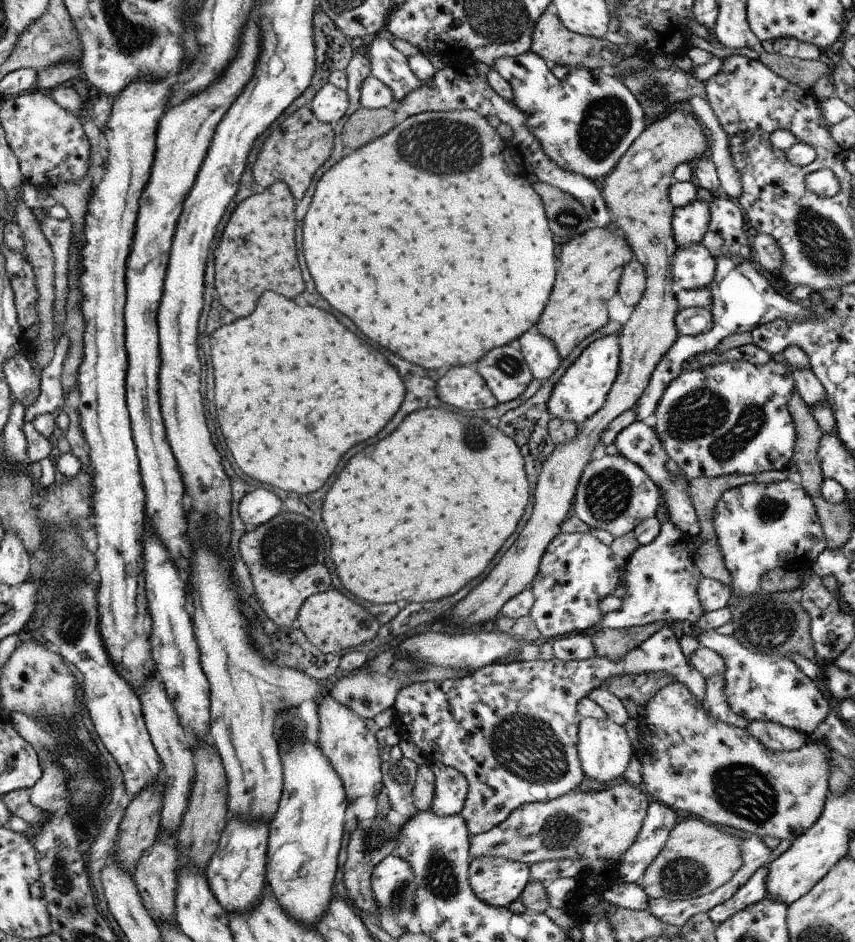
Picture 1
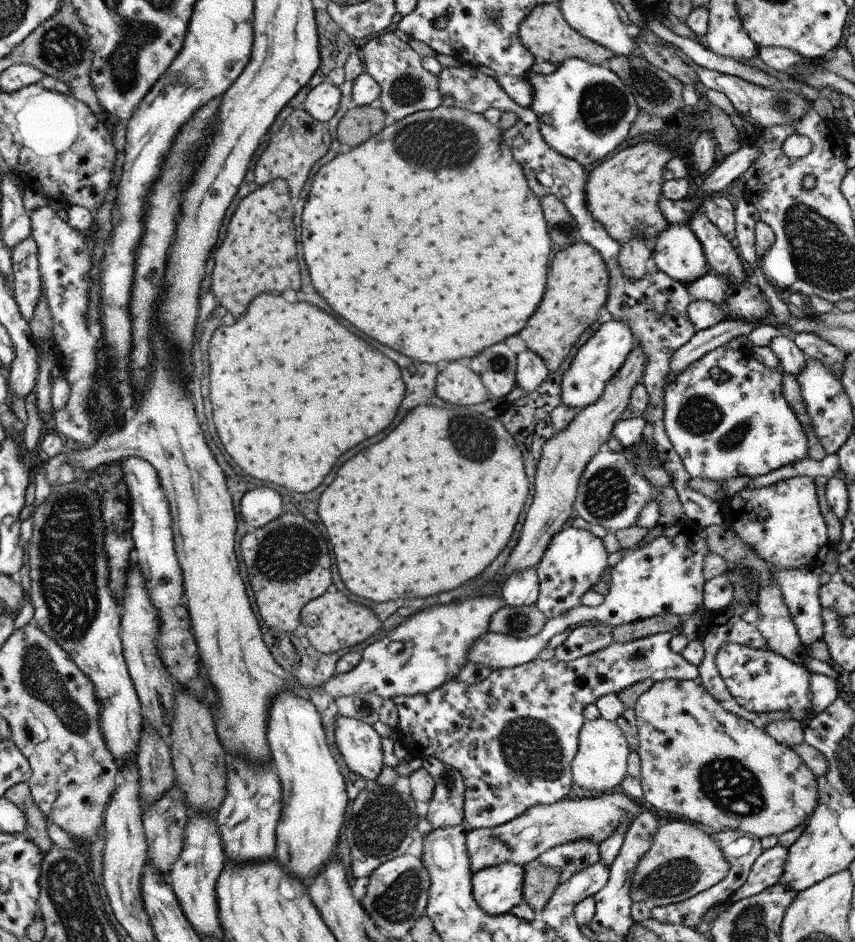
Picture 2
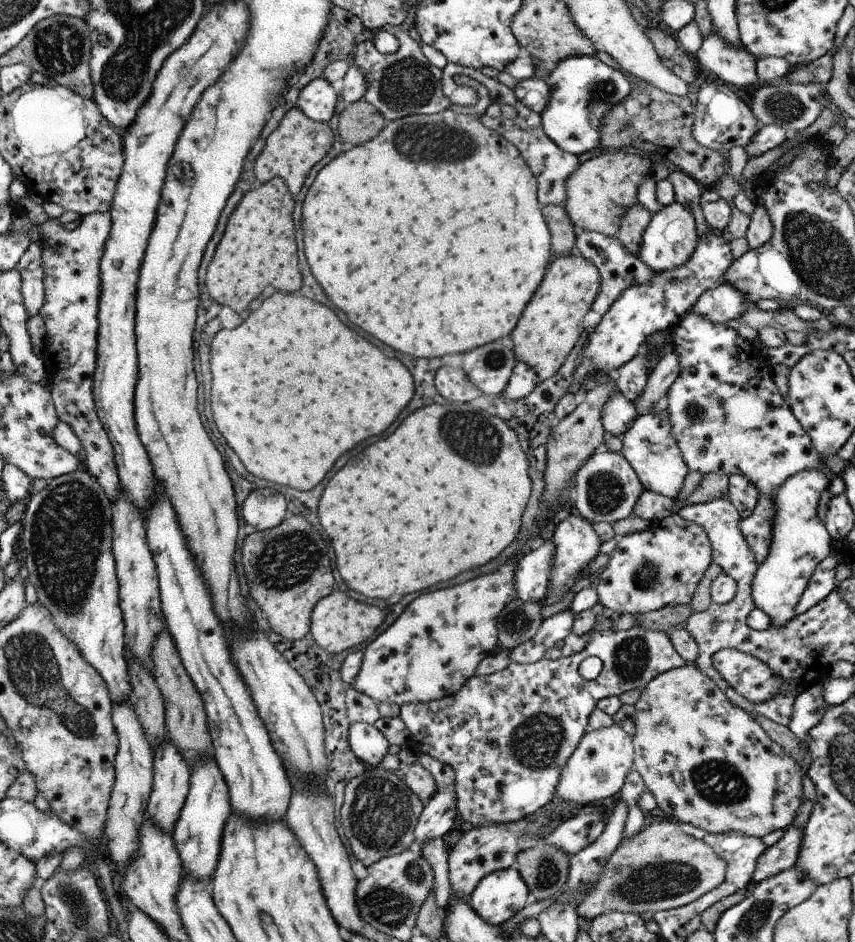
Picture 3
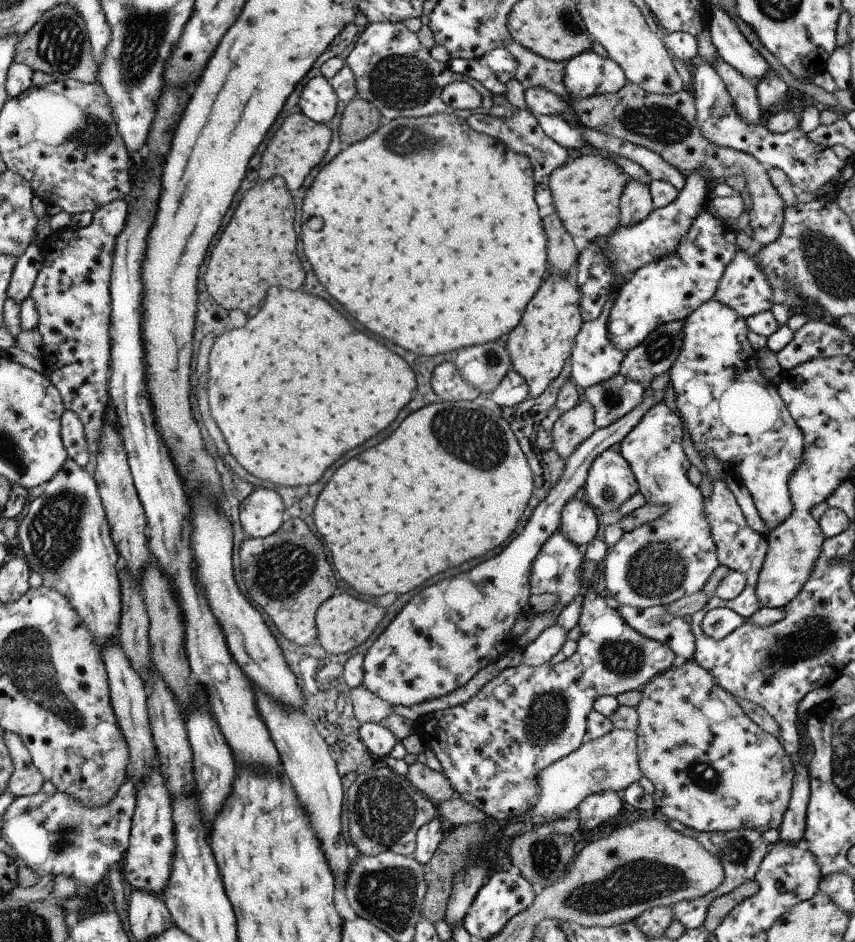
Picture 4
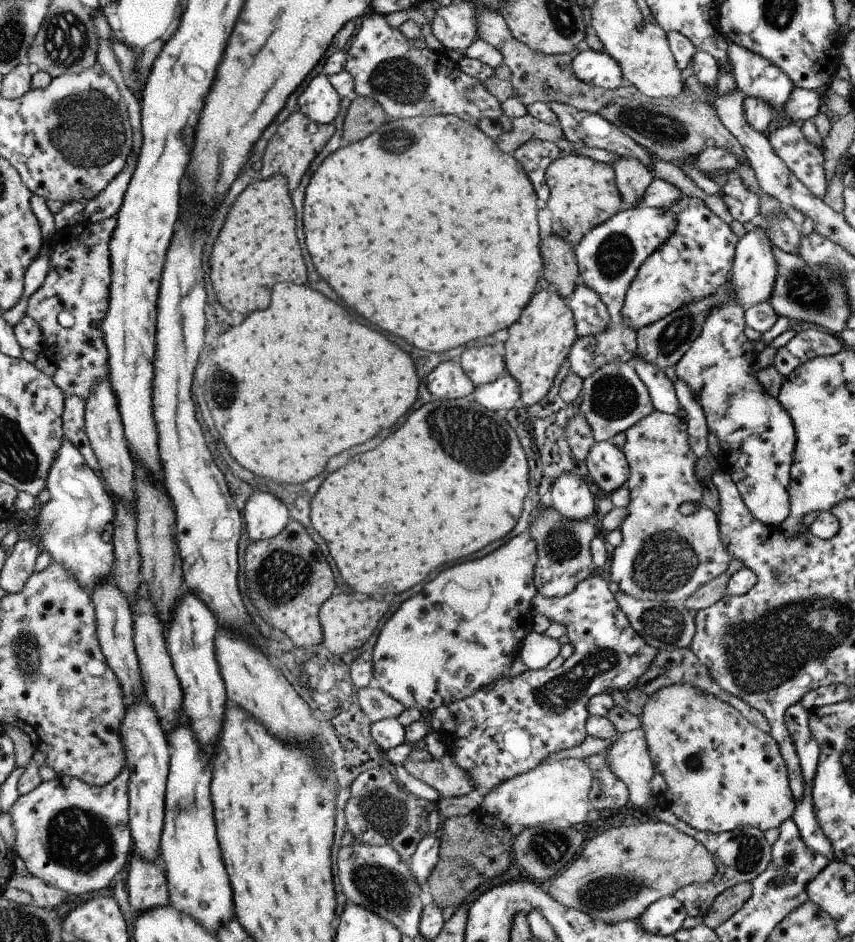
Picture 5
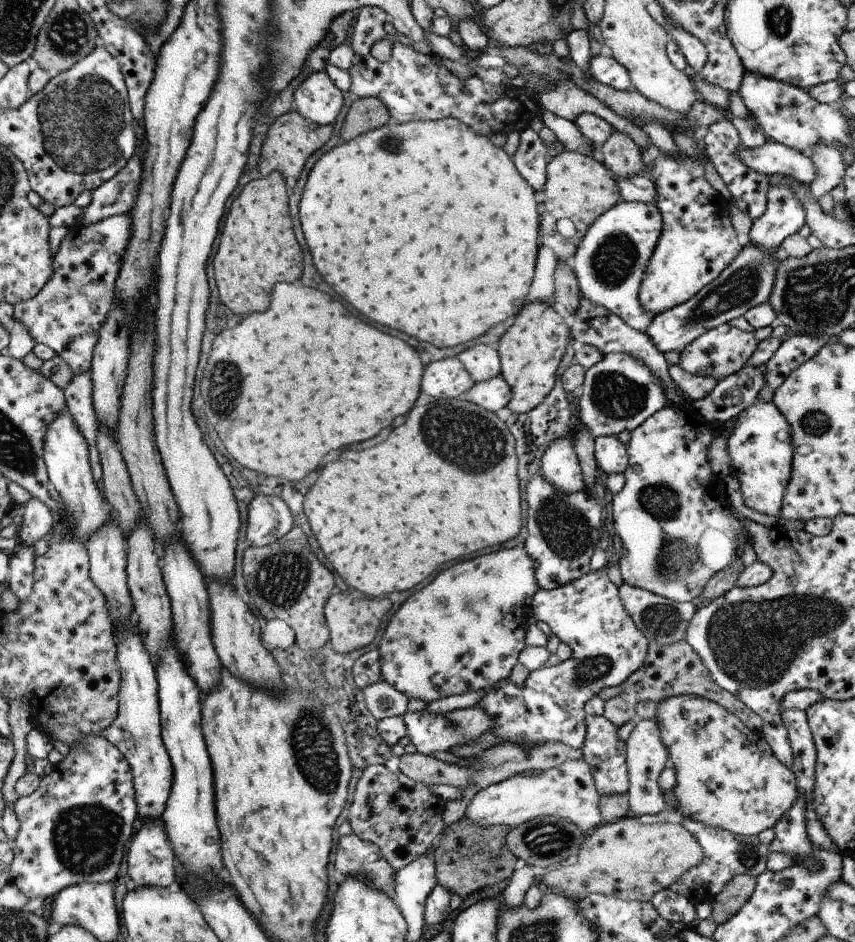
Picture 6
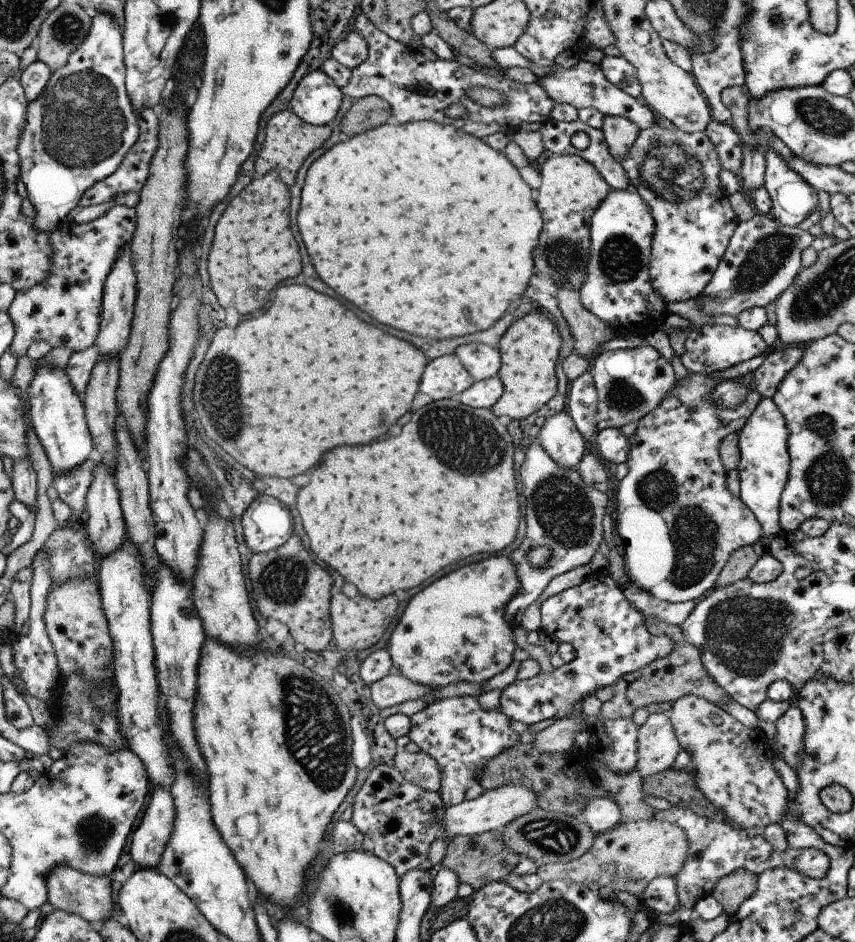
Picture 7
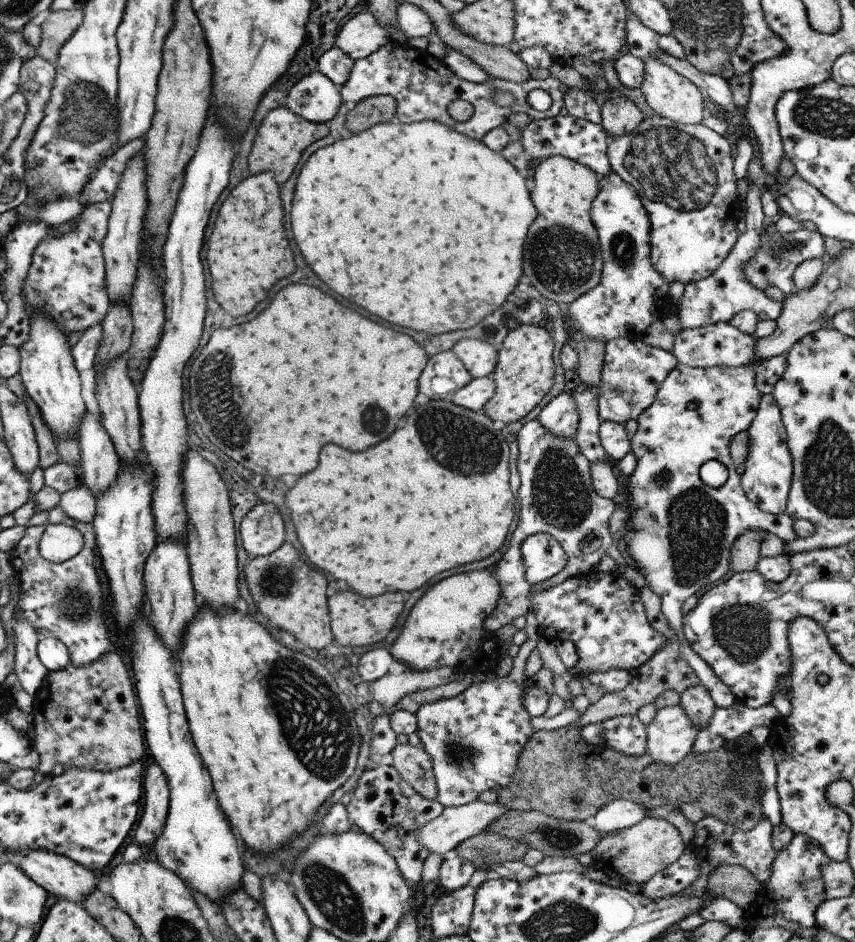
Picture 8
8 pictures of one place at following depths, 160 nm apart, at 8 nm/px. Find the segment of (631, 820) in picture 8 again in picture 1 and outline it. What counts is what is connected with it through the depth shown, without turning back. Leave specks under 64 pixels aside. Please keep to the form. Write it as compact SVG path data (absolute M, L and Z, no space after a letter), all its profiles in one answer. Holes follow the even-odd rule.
M584 717L583 722L580 723L579 751L581 764L588 778L594 778L598 782L608 782L624 776L634 758L634 747L627 729L613 720Z

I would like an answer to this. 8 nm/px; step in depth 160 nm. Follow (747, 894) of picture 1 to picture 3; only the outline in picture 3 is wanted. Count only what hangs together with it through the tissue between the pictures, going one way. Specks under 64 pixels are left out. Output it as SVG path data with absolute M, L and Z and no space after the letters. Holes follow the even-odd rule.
M790 826L784 832L785 835L780 841L766 847L758 857L751 880L754 886L795 866L799 857L803 829Z

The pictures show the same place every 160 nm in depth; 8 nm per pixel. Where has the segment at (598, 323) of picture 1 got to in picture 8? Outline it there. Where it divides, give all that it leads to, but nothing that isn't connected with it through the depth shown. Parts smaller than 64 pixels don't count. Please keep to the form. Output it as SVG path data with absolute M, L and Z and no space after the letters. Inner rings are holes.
M546 324L519 325L510 330L498 352L493 379L496 385L495 396L485 405L484 414L502 426L524 418L548 395L554 385L554 340L546 330Z

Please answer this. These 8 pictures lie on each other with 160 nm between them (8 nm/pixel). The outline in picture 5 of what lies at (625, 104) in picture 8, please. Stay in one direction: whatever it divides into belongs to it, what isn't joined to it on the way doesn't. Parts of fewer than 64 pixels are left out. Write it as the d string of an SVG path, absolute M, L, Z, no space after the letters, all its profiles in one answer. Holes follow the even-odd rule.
M619 157L612 162L619 192L622 194L624 207L641 205L644 192L653 180L652 173L642 162L634 158Z

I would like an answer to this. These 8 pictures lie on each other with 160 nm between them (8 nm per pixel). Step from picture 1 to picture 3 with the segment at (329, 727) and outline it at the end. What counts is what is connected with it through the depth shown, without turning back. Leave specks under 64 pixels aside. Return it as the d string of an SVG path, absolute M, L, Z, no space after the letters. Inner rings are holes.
M351 723L349 745L351 751L366 764L366 768L380 766L388 752L388 740L370 723Z

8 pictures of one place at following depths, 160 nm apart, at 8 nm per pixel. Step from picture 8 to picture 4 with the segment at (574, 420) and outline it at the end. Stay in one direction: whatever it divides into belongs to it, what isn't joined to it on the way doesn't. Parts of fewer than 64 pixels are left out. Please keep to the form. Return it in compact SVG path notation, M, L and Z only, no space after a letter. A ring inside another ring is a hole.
M580 493L563 508L562 526L559 530L577 547L586 546L598 534L596 515L594 509L585 502L583 494Z

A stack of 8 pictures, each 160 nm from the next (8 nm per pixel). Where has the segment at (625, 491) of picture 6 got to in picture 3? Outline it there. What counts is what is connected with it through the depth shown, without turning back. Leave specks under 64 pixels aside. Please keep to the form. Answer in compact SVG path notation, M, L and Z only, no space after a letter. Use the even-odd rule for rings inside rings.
M664 404L638 416L632 428L620 436L620 439L623 444L620 453L627 457L644 489L672 498L681 493L684 479L690 470L682 458L676 439L672 436ZM678 514L662 519L639 533L618 538L608 566L596 576L599 602L606 613L641 615L665 606L689 604L696 586L713 562L706 531Z

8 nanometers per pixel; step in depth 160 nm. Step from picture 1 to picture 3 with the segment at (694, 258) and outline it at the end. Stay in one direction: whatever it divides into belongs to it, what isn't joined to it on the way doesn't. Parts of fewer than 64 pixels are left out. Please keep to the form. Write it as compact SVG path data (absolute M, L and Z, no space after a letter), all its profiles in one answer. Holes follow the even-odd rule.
M674 202L653 214L644 231L638 257L656 273L671 271L688 262L696 250L698 240L699 232L691 209Z

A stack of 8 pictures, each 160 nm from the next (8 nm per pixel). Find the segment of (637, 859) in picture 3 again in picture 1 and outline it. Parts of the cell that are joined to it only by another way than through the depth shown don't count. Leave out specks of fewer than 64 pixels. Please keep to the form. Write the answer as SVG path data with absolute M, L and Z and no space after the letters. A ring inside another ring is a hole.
M698 817L678 821L638 884L647 892L648 898L676 901L704 896L721 887L740 870L743 865L740 848L742 837L738 832L726 830Z

